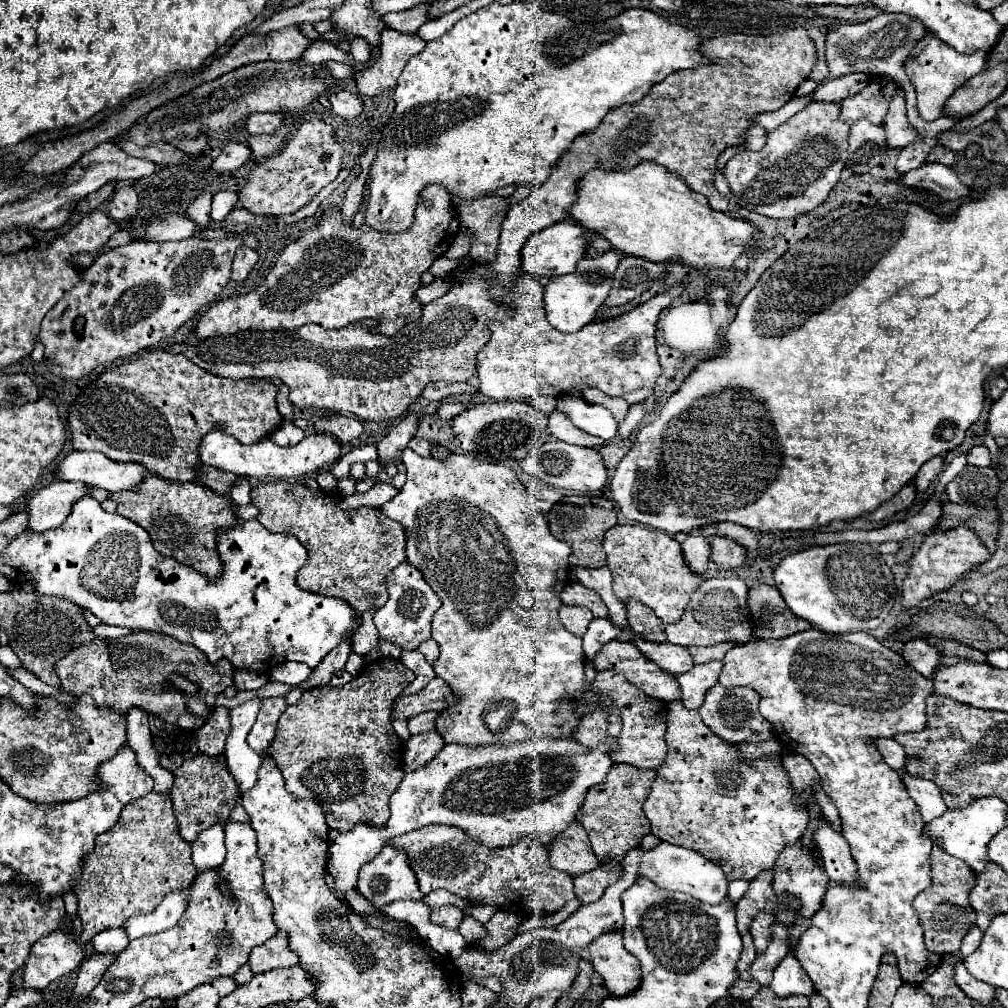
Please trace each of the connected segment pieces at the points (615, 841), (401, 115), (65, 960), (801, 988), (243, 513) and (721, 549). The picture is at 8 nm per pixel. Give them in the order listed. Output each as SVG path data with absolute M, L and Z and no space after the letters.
M623 763L613 765L607 781L603 785L595 785L595 789L587 793L583 813L579 813L579 823L585 827L593 853L601 863L623 861L625 853L639 847L641 839L651 831L651 825L643 813L643 803L649 797L655 775L655 769L637 769Z
M493 1L491 5L471 13L469 17L461 19L459 23L455 23L445 35L441 35L439 39L433 39L425 45L425 49L417 55L413 55L403 73L397 79L397 87L395 87L395 111L391 121L383 127L381 131L381 143L379 143L379 151L377 151L377 159L371 165L371 177L369 177L369 199L367 199L367 211L365 211L365 223L371 225L373 229L379 231L391 231L391 233L399 233L405 231L407 227L411 227L413 221L413 211L415 205L419 201L419 191L431 183L441 183L449 189L451 197L463 197L463 199L477 199L477 197L485 197L489 191L505 187L507 183L531 183L531 181L539 181L543 183L551 171L553 171L553 163L561 157L561 153L565 153L573 139L577 135L589 133L593 131L603 117L615 109L621 107L625 103L637 103L643 99L643 95L661 79L665 79L667 75L675 73L675 71L683 71L683 69L695 69L699 65L707 65L707 57L703 57L701 49L701 39L699 33L679 25L679 23L669 23L667 19L659 17L657 13L649 11L649 9L625 9L623 13L603 19L603 21L595 21L595 23L573 23L571 19L559 15L559 13L551 13L545 11L541 7L537 7L535 3L509 3L509 5L501 5L497 1Z
M51 933L31 947L23 965L23 987L45 989L61 975L69 975L85 959L83 947L65 933Z
M787 955L775 969L775 977L771 981L771 989L779 995L779 997L787 997L787 995L811 995L813 993L813 985L811 979L807 977L807 973L803 973L803 967L799 965L799 961L793 955Z
M253 504L236 505L235 510L237 517L244 520L255 519L259 514L259 509L257 509Z
M707 537L709 545L711 545L711 561L715 563L717 571L727 571L727 569L737 569L747 561L745 549L725 537Z

